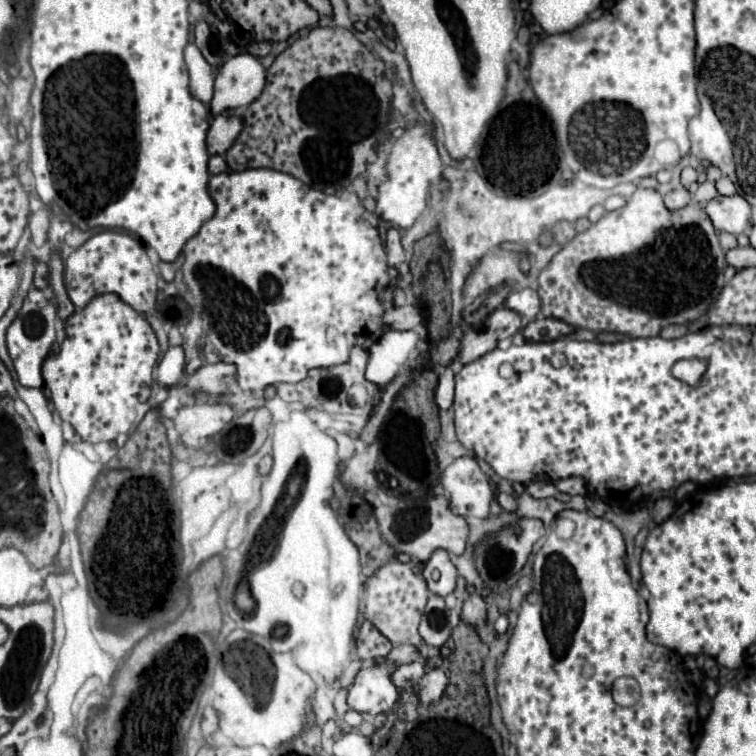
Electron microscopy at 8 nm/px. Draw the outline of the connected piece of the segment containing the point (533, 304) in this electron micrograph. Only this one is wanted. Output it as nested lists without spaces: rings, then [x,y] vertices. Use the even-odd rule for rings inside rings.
[[[521,289],[521,291],[513,291],[509,293],[505,307],[517,311],[523,317],[535,317],[541,309],[541,301],[535,289]]]

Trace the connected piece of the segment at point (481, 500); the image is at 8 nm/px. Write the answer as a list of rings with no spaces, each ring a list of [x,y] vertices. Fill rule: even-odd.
[[[473,457],[455,459],[441,475],[441,485],[451,497],[451,509],[463,517],[489,517],[493,487]]]

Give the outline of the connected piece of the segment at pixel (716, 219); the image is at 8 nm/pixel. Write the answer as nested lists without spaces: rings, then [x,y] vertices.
[[[739,195],[717,197],[705,205],[705,213],[713,221],[717,231],[727,231],[733,235],[745,233],[751,221],[751,205]]]

